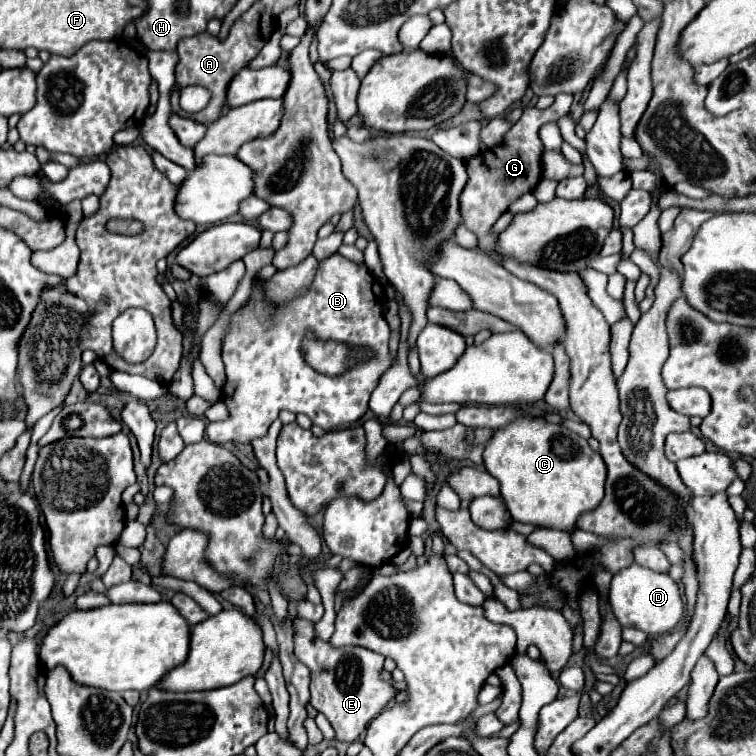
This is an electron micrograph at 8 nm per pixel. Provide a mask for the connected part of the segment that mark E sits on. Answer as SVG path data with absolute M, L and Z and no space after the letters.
M295 618L295 656L311 670L311 706L323 712L335 730L335 740L351 743L361 736L367 724L395 696L395 688L379 678L383 656L367 648L331 648L329 642L315 638L313 624Z

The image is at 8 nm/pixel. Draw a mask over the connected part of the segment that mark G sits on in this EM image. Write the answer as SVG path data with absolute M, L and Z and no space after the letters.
M559 94L547 110L525 108L519 122L505 134L503 146L495 146L493 150L481 152L465 162L469 180L461 192L461 216L463 216L463 224L479 236L479 248L491 252L495 250L493 248L495 238L491 234L491 226L517 196L521 196L523 192L531 192L537 186L541 178L541 166L539 166L541 142L537 130L541 124L559 120L561 116L569 114L571 102L573 102L571 94Z

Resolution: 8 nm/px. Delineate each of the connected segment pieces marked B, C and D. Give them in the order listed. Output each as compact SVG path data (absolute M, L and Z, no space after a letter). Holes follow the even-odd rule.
M335 252L319 262L309 290L283 304L269 300L263 280L255 276L251 296L231 314L221 344L227 374L223 400L229 408L229 420L217 426L209 424L209 440L215 444L249 444L265 436L279 410L307 414L323 430L361 420L367 412L369 394L377 386L379 376L391 366L387 344L389 326L383 318L383 288L379 284L377 290L377 280L369 274L367 266L355 266ZM307 332L313 332L317 340L343 342L349 348L369 348L373 350L373 358L357 362L349 372L339 376L325 376L305 362L301 346Z
M513 420L509 428L493 432L483 452L485 468L501 484L501 496L513 520L537 528L571 532L581 514L595 510L605 496L607 466L587 440L565 426L545 420Z
M631 564L629 568L613 576L609 590L609 604L613 608L617 622L623 628L637 628L649 636L663 636L677 630L685 612L679 586L671 580L671 576L657 574L639 564Z

